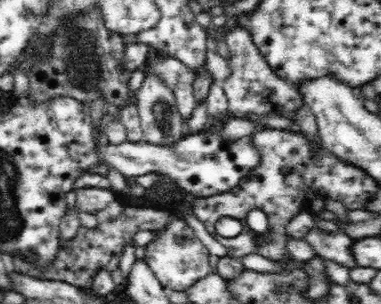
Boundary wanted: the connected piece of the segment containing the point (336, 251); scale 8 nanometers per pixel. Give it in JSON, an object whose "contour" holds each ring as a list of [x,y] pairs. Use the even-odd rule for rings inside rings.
{"contour":[[[315,227],[305,234],[304,240],[314,249],[316,256],[335,261],[350,270],[357,265],[357,261],[352,256],[352,243],[355,239],[342,231],[328,233]]]}

